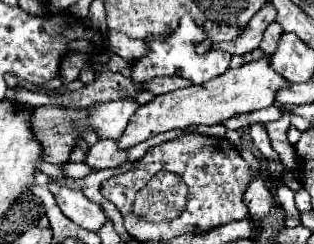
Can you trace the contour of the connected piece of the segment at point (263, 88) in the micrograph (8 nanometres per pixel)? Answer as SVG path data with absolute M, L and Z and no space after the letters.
M264 55L262 59L244 63L238 69L228 69L222 77L210 79L204 85L192 85L186 89L170 91L154 97L146 105L140 105L138 111L132 115L126 131L122 133L120 145L124 149L130 149L140 141L146 141L170 129L182 129L188 125L216 125L234 115L266 109L276 101L278 89L284 87L290 87L290 81L284 79L280 73L276 73L270 65L270 57Z

